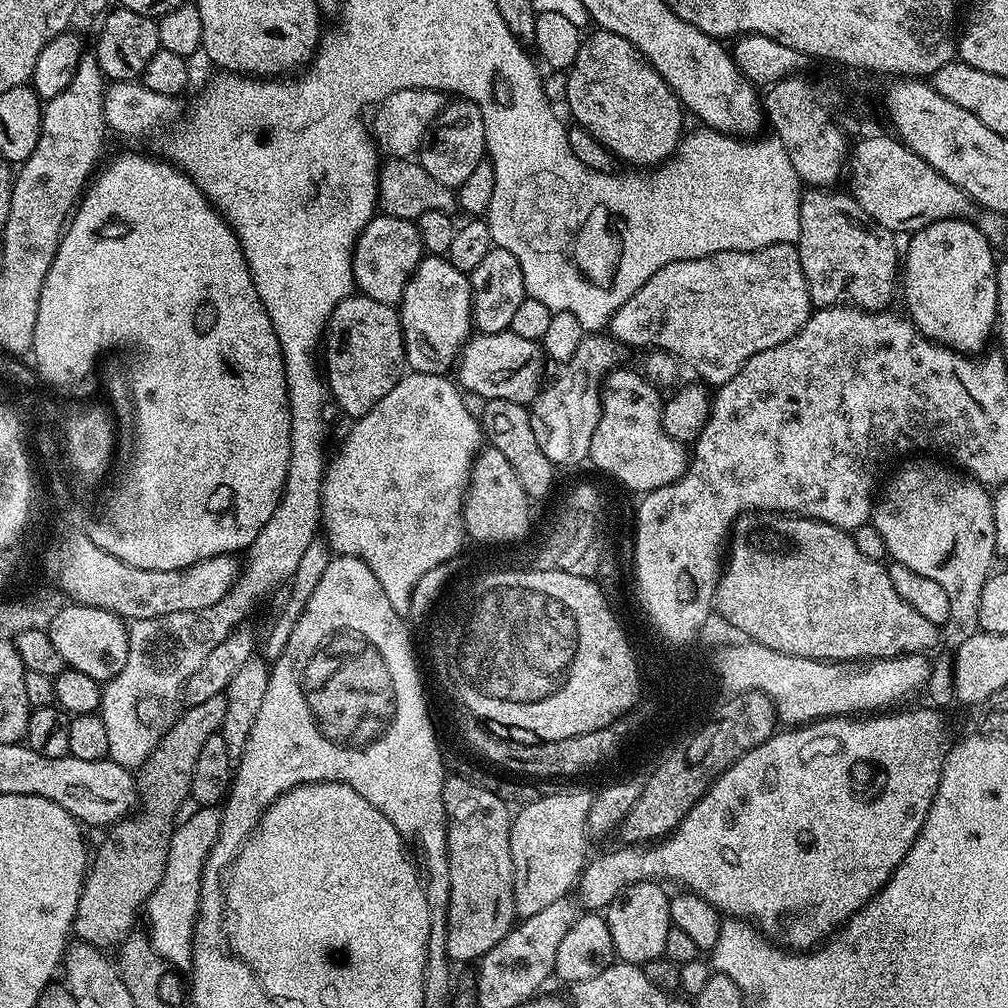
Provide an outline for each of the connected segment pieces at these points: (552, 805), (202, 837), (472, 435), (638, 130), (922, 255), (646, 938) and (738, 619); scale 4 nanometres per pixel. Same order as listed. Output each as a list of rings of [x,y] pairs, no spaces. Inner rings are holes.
[[[560,788],[557,792],[545,791],[536,802],[531,802],[530,805],[521,807],[519,811],[512,817],[512,829],[510,830],[510,858],[514,858],[514,906],[516,907],[517,917],[523,918],[530,914],[538,914],[538,910],[546,910],[546,906],[550,906],[554,902],[565,899],[569,895],[568,892],[577,887],[581,872],[584,871],[586,863],[586,855],[584,851],[588,848],[588,840],[590,833],[588,830],[588,815],[592,808],[593,793],[587,792],[584,788]]]
[[[203,805],[188,823],[173,829],[166,871],[146,905],[152,949],[171,967],[174,965],[186,970],[192,965],[192,938],[200,908],[202,866],[217,840],[220,813],[221,809],[215,805]]]
[[[409,371],[401,375],[394,390],[390,390],[390,394],[386,394],[386,398],[382,398],[382,402],[374,406],[374,410],[370,410],[353,423],[356,425],[349,430],[348,437],[345,438],[334,464],[327,465],[324,484],[320,487],[320,519],[328,547],[333,553],[341,556],[359,556],[364,560],[366,566],[374,570],[374,578],[382,582],[382,590],[386,590],[386,598],[390,598],[390,606],[394,606],[394,610],[401,614],[408,614],[412,608],[412,591],[415,590],[416,583],[427,572],[432,572],[439,564],[446,563],[464,542],[466,543],[464,495],[468,489],[468,481],[472,478],[472,461],[476,459],[476,453],[482,447],[482,429],[479,419],[468,409],[468,404],[464,401],[465,393],[453,381],[452,385],[448,378],[447,375],[434,372]]]
[[[603,30],[593,31],[593,36],[585,35],[583,37],[580,49],[578,50],[578,58],[574,58],[571,68],[567,69],[568,74],[568,98],[566,101],[566,108],[572,111],[572,116],[579,127],[588,131],[591,136],[598,138],[598,142],[602,142],[602,146],[606,146],[612,151],[613,157],[617,161],[625,160],[628,164],[633,164],[633,169],[636,170],[652,170],[657,166],[663,165],[665,162],[672,159],[676,155],[679,146],[682,141],[682,137],[685,135],[686,127],[684,128],[684,116],[686,117],[686,109],[683,104],[680,103],[680,99],[677,98],[675,92],[672,91],[670,85],[664,81],[660,76],[658,70],[653,66],[645,56],[636,49],[626,38],[622,38],[618,34],[613,32],[606,32]]]
[[[971,219],[934,222],[911,233],[909,240],[908,256],[906,252],[902,260],[902,296],[904,292],[912,323],[923,336],[946,348],[983,353],[988,335],[997,327],[998,260],[992,257],[993,245]]]
[[[640,880],[626,886],[609,902],[606,919],[610,926],[610,938],[614,942],[617,957],[625,964],[643,966],[651,960],[663,957],[666,946],[666,934],[672,927],[669,893],[659,888],[656,880]]]
[[[743,512],[733,524],[726,563],[716,584],[714,608],[749,641],[787,656],[829,662],[871,662],[889,656],[924,654],[939,642],[941,632],[930,618],[922,618],[900,597],[887,567],[866,558],[845,529],[810,516],[783,512]]]

